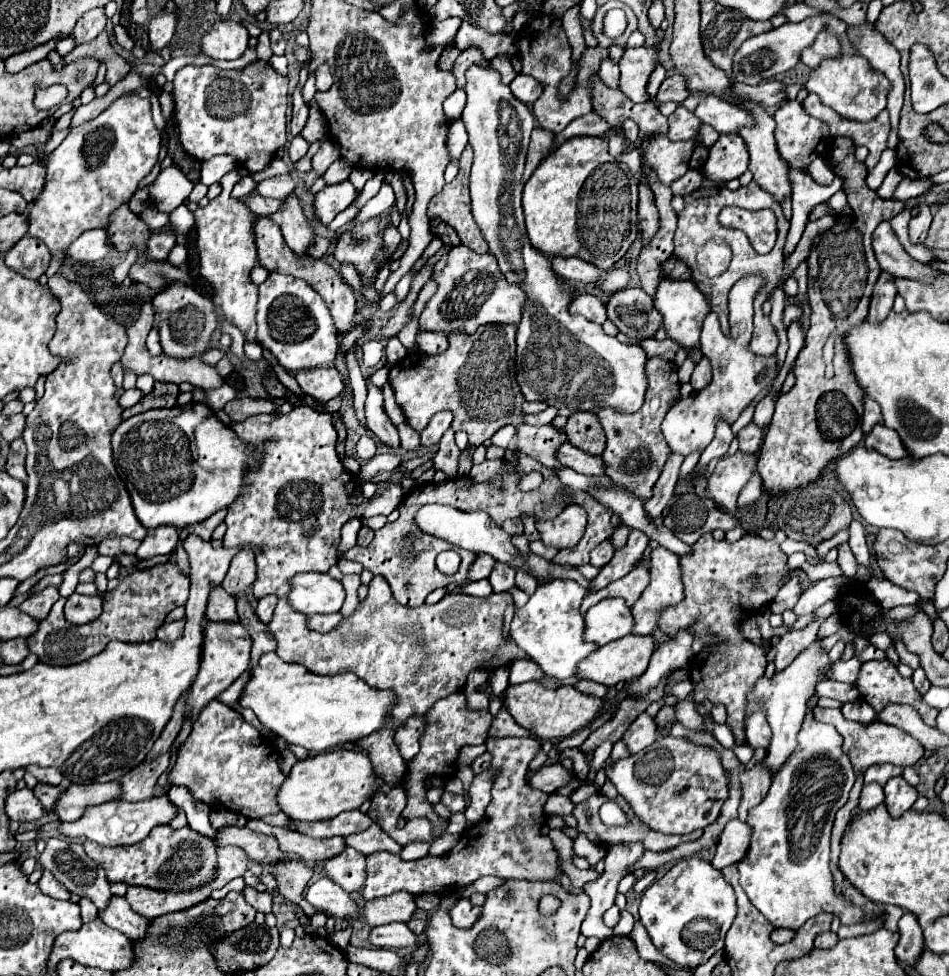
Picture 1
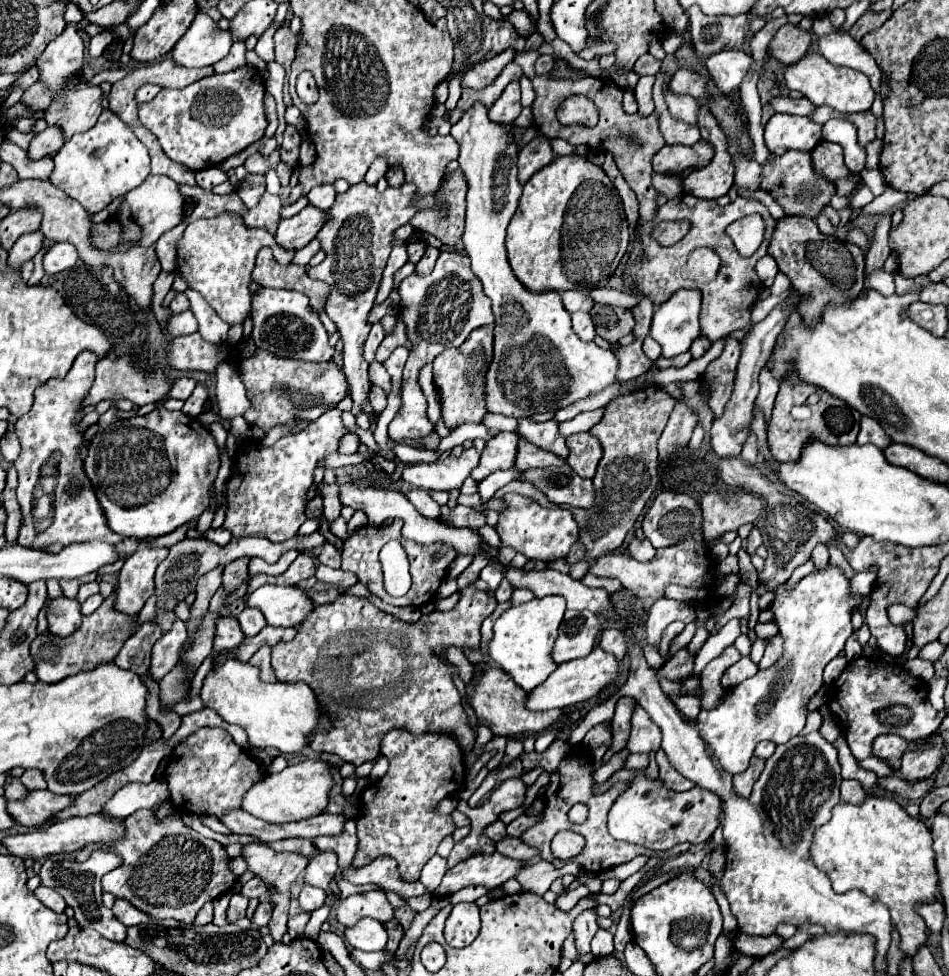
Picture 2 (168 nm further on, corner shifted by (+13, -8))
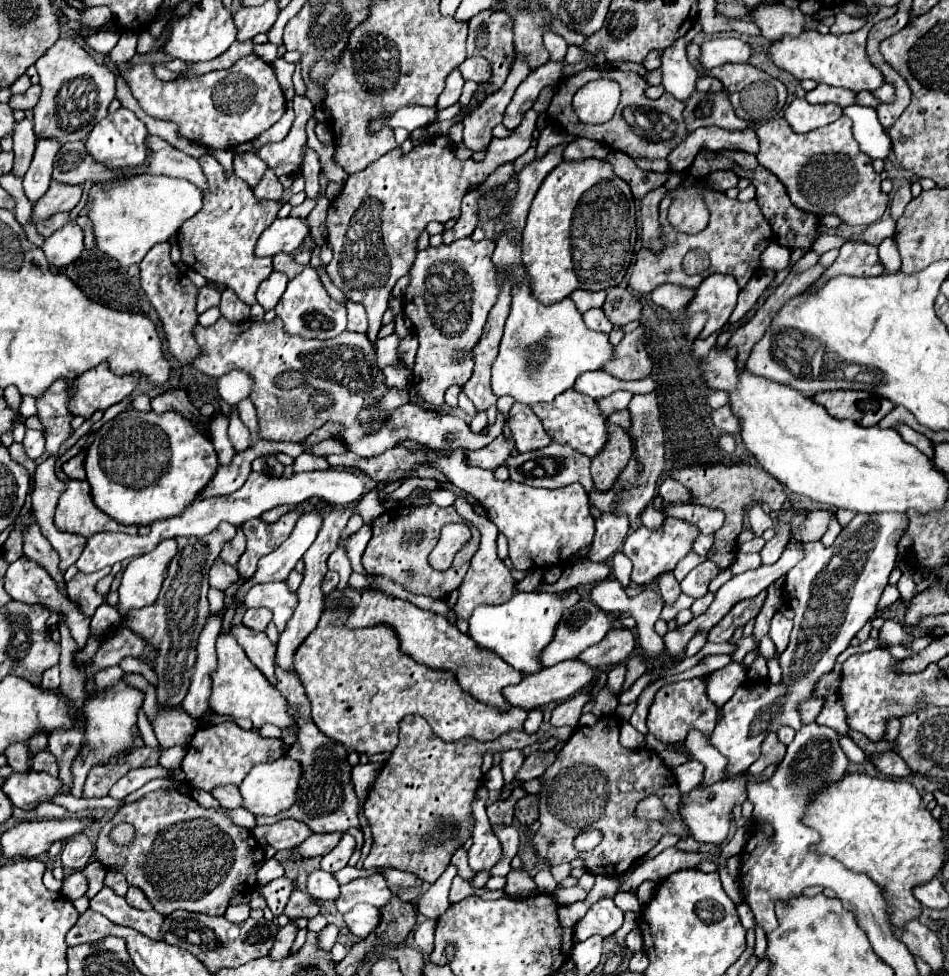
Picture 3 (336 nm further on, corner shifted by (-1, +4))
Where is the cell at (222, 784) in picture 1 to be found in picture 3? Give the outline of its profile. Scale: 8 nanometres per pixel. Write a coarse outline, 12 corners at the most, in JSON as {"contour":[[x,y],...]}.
{"contour":[[235,722],[203,726],[181,770],[191,790],[243,782],[283,740]]}

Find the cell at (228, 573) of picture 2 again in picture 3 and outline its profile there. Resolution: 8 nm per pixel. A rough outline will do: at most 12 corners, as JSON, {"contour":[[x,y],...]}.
{"contour":[[303,506],[275,524],[251,518],[241,526],[247,548],[237,562],[243,578],[261,556],[289,538]]}

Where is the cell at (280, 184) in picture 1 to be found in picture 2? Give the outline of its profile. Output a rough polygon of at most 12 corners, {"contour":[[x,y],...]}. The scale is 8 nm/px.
{"contour":[[249,174],[237,186],[247,208],[265,192],[265,176]]}

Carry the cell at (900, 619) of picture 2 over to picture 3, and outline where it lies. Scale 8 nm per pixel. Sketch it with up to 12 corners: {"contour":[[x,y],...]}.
{"contour":[[903,572],[897,590],[903,602],[911,602],[917,594],[917,584],[911,572]]}

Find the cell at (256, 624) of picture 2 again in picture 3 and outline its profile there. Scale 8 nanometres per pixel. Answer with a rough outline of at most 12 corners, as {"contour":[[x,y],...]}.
{"contour":[[255,608],[245,612],[243,624],[261,630],[273,618],[271,610]]}

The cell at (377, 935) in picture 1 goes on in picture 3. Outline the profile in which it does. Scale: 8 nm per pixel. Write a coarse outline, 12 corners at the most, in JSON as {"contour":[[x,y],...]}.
{"contour":[[355,906],[345,924],[355,936],[367,938],[379,924],[379,908]]}

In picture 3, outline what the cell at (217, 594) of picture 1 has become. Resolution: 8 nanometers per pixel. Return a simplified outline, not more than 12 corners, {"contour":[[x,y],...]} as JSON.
{"contour":[[235,624],[247,658],[275,684],[275,644],[265,632]]}

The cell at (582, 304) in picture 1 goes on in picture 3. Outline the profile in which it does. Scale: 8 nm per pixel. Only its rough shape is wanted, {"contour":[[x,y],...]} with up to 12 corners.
{"contour":[[601,308],[583,314],[587,328],[609,334],[613,324]]}

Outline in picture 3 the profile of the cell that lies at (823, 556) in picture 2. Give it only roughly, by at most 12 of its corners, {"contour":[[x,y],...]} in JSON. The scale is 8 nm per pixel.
{"contour":[[809,512],[797,538],[803,542],[821,540],[833,512]]}

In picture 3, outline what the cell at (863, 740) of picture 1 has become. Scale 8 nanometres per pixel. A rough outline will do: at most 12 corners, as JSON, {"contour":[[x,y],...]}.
{"contour":[[823,698],[803,702],[803,724],[811,724],[823,710]]}

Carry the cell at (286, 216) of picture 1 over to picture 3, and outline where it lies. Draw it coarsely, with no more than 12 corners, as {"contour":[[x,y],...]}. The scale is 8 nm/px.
{"contour":[[273,170],[253,188],[259,200],[283,202],[283,184]]}

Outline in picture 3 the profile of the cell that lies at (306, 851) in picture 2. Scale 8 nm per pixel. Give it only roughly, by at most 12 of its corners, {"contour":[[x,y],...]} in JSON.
{"contour":[[299,820],[255,826],[251,834],[269,846],[295,848],[311,836]]}

